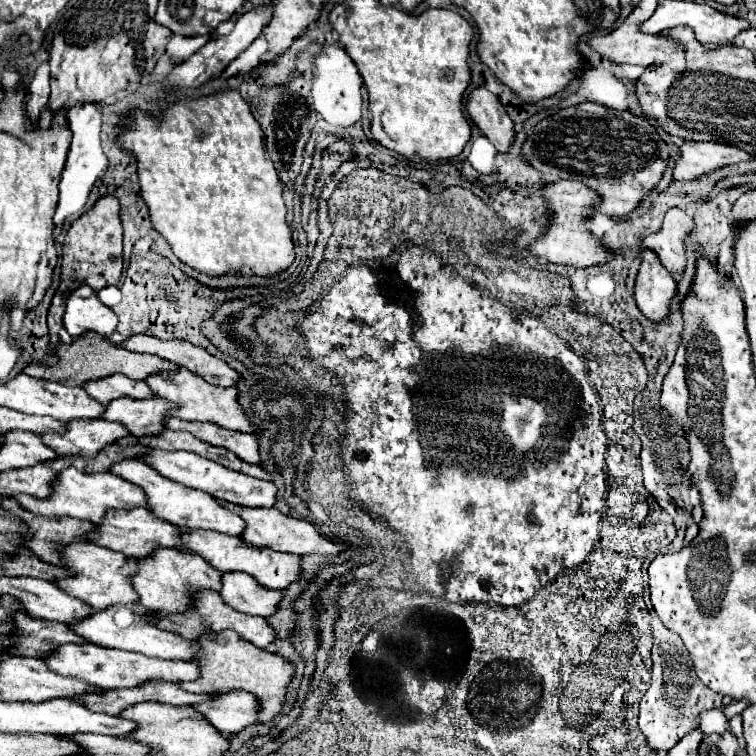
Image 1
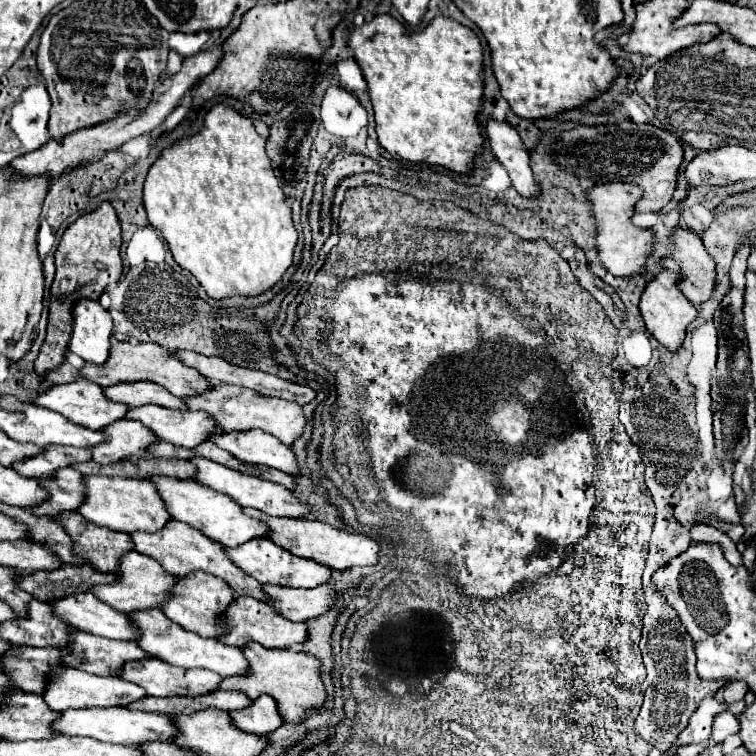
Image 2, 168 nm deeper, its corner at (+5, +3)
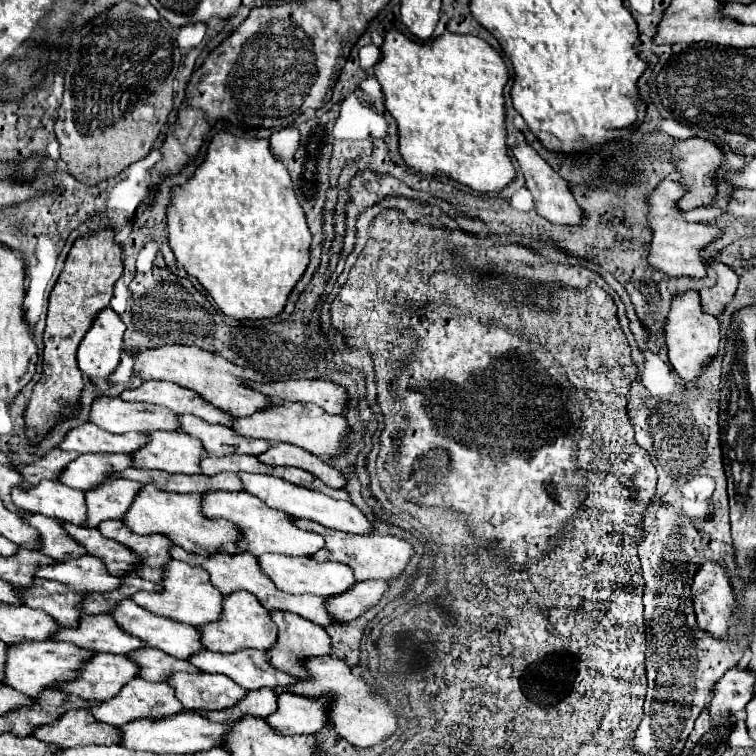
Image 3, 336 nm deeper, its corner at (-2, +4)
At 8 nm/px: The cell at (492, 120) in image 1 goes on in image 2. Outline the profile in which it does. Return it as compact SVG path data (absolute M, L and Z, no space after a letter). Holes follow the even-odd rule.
M487 119L485 135L489 139L493 155L501 161L501 165L507 169L513 187L523 197L535 197L539 193L539 185L533 179L531 167L529 167L529 153L523 149L521 137L507 121Z

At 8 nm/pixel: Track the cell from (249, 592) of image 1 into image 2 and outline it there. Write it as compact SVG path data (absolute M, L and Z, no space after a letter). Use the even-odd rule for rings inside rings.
M263 585L263 593L267 593L267 603L275 605L275 609L279 609L279 613L289 621L307 621L319 617L333 603L333 591L329 585L319 585L313 589Z

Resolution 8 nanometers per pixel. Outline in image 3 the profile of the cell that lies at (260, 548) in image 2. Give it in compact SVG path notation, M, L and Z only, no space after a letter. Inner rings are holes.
M264 554L260 556L262 570L270 576L270 580L288 594L314 594L320 598L338 596L338 592L348 592L358 582L350 566L340 562L316 562L314 558L292 558L282 554Z

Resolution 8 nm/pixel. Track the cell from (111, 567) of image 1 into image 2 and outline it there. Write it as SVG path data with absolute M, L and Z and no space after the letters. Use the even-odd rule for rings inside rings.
M129 551L123 555L123 559L119 559L119 569L115 571L115 575L117 579L113 583L95 585L91 593L95 593L95 597L99 597L101 601L107 601L107 605L123 613L131 613L135 609L151 609L151 607L159 609L177 579L175 575L169 575L167 571L163 571L163 567L157 561L137 551Z

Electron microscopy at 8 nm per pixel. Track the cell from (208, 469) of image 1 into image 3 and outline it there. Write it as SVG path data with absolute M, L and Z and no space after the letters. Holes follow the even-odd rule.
M240 472L238 476L242 478L246 492L258 496L262 502L266 502L266 504L272 506L272 508L284 510L286 514L290 514L290 516L294 516L294 518L308 518L308 520L314 520L314 522L318 522L318 524L322 524L322 526L326 526L326 528L334 528L334 530L350 532L350 534L372 534L372 532L374 532L372 522L364 516L364 512L362 512L358 506L354 506L354 504L350 504L350 502L328 498L328 496L322 494L322 492L308 490L308 488L296 486L296 484L288 484L286 480L274 478L274 476L244 474L244 472Z

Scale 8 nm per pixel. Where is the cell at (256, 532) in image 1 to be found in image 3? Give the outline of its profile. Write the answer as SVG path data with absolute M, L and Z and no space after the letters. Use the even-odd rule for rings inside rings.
M294 520L296 526L304 528L304 530L314 530L318 534L324 536L326 546L314 556L316 560L334 560L334 562L342 562L342 564L350 564L354 570L354 576L358 580L396 580L400 578L400 574L404 572L406 564L410 562L410 558L414 556L414 548L396 536L380 536L380 534L372 534L372 536L356 536L356 534L348 534L348 532L340 532L340 530L330 530L326 526L320 526L312 520Z

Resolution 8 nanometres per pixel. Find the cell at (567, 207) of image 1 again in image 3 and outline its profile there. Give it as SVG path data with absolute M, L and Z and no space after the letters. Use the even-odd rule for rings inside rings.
M670 178L662 180L662 184L650 194L650 214L648 224L652 228L652 246L648 262L650 266L662 270L668 276L690 276L690 278L706 278L706 264L700 252L716 242L724 232L710 222L688 222L682 218L678 210L678 200L686 194L686 188Z

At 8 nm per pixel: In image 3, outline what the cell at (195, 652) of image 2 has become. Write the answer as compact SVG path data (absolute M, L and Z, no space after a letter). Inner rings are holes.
M202 650L194 654L188 662L192 662L200 672L224 674L246 690L278 688L278 686L284 688L300 682L300 678L294 678L274 668L268 662L266 654L260 650L240 650L234 654L218 654L218 652Z

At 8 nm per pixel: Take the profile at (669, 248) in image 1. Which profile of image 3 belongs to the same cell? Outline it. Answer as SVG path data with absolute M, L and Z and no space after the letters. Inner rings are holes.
M712 262L712 270L716 270L718 274L718 282L712 288L704 288L700 290L700 298L702 298L702 310L706 314L714 314L720 316L726 308L726 304L734 298L736 288L738 288L738 276L734 274L732 268L728 268L722 262Z

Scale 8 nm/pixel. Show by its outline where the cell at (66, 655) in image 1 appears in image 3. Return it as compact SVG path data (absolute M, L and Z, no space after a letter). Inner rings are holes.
M176 672L170 676L170 686L186 710L226 710L246 698L246 690L222 674L188 674Z

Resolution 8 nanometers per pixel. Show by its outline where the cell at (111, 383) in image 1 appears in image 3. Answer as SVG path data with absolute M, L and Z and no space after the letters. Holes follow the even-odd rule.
M144 382L136 390L124 390L120 398L126 402L150 402L150 404L168 406L176 414L194 414L206 422L222 424L228 428L232 428L236 420L236 416L232 416L230 412L220 410L214 404L208 404L194 390L182 388L172 382Z

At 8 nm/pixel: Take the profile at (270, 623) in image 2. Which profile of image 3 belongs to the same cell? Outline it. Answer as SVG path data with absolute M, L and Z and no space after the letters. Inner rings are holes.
M270 612L270 616L278 626L278 642L276 642L274 648L270 648L266 652L266 656L280 670L284 670L292 676L310 678L310 674L304 668L304 660L314 658L314 656L324 656L324 654L332 652L332 640L330 640L328 632L322 626L318 626L318 624L314 624L314 622L310 622L302 616L290 614L290 612Z

